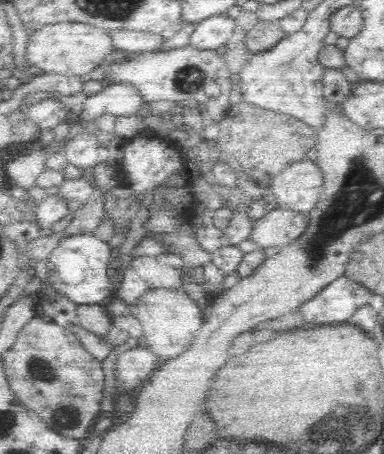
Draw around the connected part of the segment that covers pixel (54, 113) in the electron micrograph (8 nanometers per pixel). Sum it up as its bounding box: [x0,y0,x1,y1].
[22,96,68,133]

